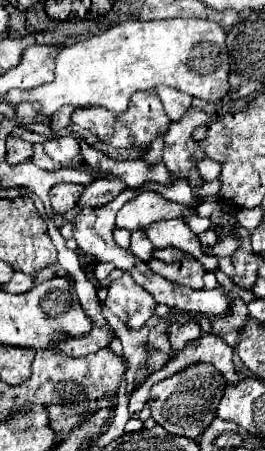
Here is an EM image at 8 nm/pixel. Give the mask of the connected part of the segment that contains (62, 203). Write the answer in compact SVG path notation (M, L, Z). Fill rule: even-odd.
M60 183L50 189L50 205L54 213L68 213L70 209L76 207L80 195L84 191L84 185L70 185L70 183Z

